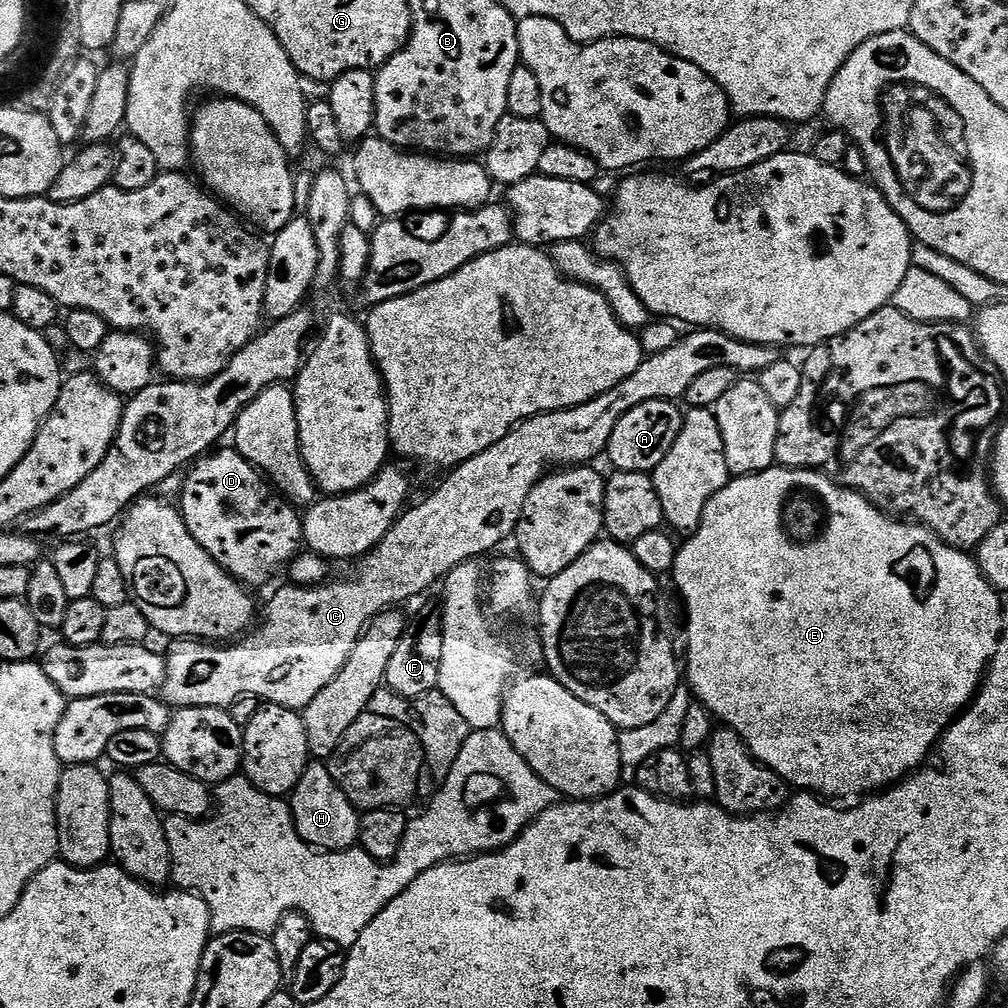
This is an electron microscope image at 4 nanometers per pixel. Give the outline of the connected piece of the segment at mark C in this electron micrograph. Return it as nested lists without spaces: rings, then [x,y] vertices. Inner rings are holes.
[[[701,328],[692,330],[681,335],[678,342],[674,342],[674,346],[670,346],[670,350],[662,350],[662,354],[645,355],[643,362],[638,366],[638,370],[634,370],[634,374],[630,374],[630,378],[622,378],[622,382],[618,382],[618,386],[614,386],[614,390],[606,390],[606,394],[598,394],[598,398],[594,398],[585,404],[579,404],[573,408],[563,408],[557,412],[540,412],[536,416],[531,416],[529,420],[521,420],[515,428],[512,428],[506,438],[502,438],[498,442],[494,442],[494,446],[490,446],[490,450],[482,450],[482,454],[474,454],[474,458],[470,458],[466,462],[456,465],[447,473],[448,476],[421,504],[413,503],[411,507],[400,513],[397,521],[393,524],[388,533],[380,539],[377,547],[373,548],[367,556],[359,561],[360,569],[353,574],[349,580],[336,580],[325,582],[323,584],[313,584],[311,586],[301,586],[289,583],[288,588],[280,588],[268,600],[268,609],[263,609],[262,620],[264,616],[265,624],[257,623],[243,638],[237,639],[235,642],[228,642],[221,646],[216,642],[205,642],[195,638],[176,638],[171,641],[172,644],[166,651],[166,674],[164,682],[160,685],[158,692],[165,704],[173,709],[193,708],[194,706],[202,706],[203,708],[223,708],[231,709],[232,704],[241,698],[253,698],[257,696],[260,702],[277,704],[278,706],[286,706],[287,708],[295,708],[303,710],[310,702],[314,702],[314,698],[318,694],[318,690],[322,690],[328,685],[338,674],[338,670],[342,670],[342,666],[346,662],[346,658],[350,658],[350,650],[354,650],[354,646],[358,642],[360,635],[364,633],[368,624],[376,617],[379,612],[385,611],[393,606],[403,605],[403,600],[412,600],[415,596],[420,596],[432,583],[443,581],[452,568],[460,563],[471,561],[473,558],[480,558],[483,552],[492,552],[504,539],[511,537],[515,533],[518,522],[522,518],[522,506],[526,506],[526,498],[530,498],[530,490],[534,490],[534,486],[546,474],[546,470],[553,466],[588,466],[605,455],[608,451],[608,443],[610,442],[610,434],[614,434],[614,426],[618,426],[618,422],[622,422],[622,418],[626,414],[630,414],[630,410],[634,410],[634,406],[642,406],[642,402],[650,402],[651,400],[670,400],[679,401],[686,394],[686,390],[690,390],[690,382],[694,382],[694,378],[698,378],[698,374],[702,374],[705,370],[714,370],[714,366],[730,366],[737,374],[759,374],[762,370],[766,370],[766,366],[774,366],[776,360],[781,359],[781,349],[771,344],[751,344],[750,342],[742,342],[738,338],[734,338],[725,332],[719,332],[717,328]]]

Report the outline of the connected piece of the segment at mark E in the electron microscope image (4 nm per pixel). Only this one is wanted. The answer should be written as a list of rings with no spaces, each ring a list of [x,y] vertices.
[[[773,466],[756,472],[753,476],[738,476],[729,479],[728,485],[710,502],[706,502],[706,510],[702,514],[702,522],[695,532],[687,537],[685,544],[679,545],[676,560],[670,569],[670,576],[676,579],[676,588],[684,595],[684,604],[688,607],[688,668],[686,664],[686,684],[691,689],[691,695],[699,703],[706,706],[706,710],[723,727],[734,729],[751,752],[755,760],[765,764],[774,770],[793,789],[803,790],[808,794],[815,794],[821,798],[832,798],[828,796],[856,796],[864,798],[869,794],[879,793],[889,786],[905,779],[909,774],[915,773],[933,755],[934,749],[939,745],[944,731],[952,725],[953,720],[972,703],[972,700],[980,691],[981,684],[984,683],[984,674],[988,671],[988,664],[996,652],[996,647],[1000,645],[1000,631],[1006,627],[1004,612],[1000,609],[1001,593],[996,591],[996,587],[990,583],[982,574],[979,564],[967,551],[955,548],[946,543],[936,532],[931,532],[923,524],[915,522],[905,522],[895,515],[889,514],[871,504],[862,493],[855,488],[846,488],[842,484],[836,483],[830,476],[825,476],[823,471],[811,468],[786,468],[783,466]]]

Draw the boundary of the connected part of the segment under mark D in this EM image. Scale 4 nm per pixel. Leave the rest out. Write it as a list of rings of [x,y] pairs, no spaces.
[[[221,447],[195,461],[183,477],[183,491],[178,497],[178,507],[184,517],[188,533],[208,551],[230,575],[241,584],[264,584],[271,576],[283,573],[301,551],[304,525],[299,511],[281,496],[262,475],[259,468],[231,447]]]

